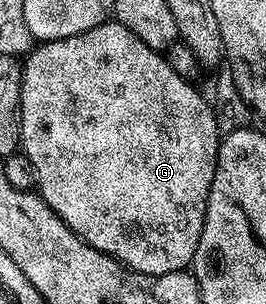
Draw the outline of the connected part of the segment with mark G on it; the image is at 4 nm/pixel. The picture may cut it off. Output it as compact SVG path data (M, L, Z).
M108 20L102 22L97 28L89 28L89 32L81 32L77 36L69 36L65 40L53 40L36 45L32 52L26 55L25 61L22 63L23 79L21 80L21 112L19 113L19 137L21 139L22 153L29 156L29 160L33 160L33 168L37 168L37 193L49 208L53 208L55 215L63 221L67 227L73 231L81 240L85 240L93 248L97 248L101 252L105 252L111 258L116 258L123 266L127 266L130 270L136 270L142 274L152 274L153 276L161 276L169 272L177 272L178 270L187 270L194 263L195 253L197 252L197 240L201 240L201 228L205 224L205 208L209 200L209 188L213 184L213 172L217 168L217 152L221 141L221 122L217 117L216 111L213 109L212 103L207 102L194 90L192 83L186 78L177 76L177 72L173 72L173 68L169 68L166 57L160 51L149 48L149 44L145 44L145 40L137 40L137 36L133 36L133 32L129 32L129 28L125 28L120 22Z

